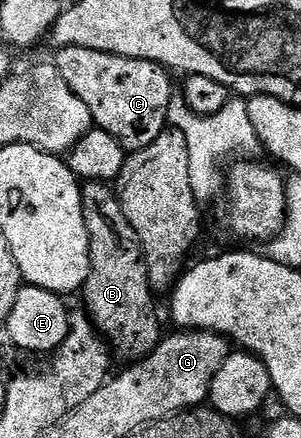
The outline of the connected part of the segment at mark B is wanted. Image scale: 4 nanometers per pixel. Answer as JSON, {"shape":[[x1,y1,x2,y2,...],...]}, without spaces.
{"shape":[[82,182,82,211,84,212,84,224,88,228,88,240,90,241,90,271,86,277,86,284,80,291,80,297,86,301,84,306,85,313,90,315,90,320,98,333,106,339,111,351,115,355,118,354,122,358,127,358,125,361,130,364,137,363,139,360,146,358,150,353,158,347,158,343,164,337,162,326,158,323,158,314,154,311,154,298,152,287,150,285,150,273,146,267,146,257,142,255,142,245,140,244,140,236,136,236,136,228,132,228,132,224,128,224,128,216,124,216,124,208,120,208,120,200,118,199,117,189,108,182]]}

